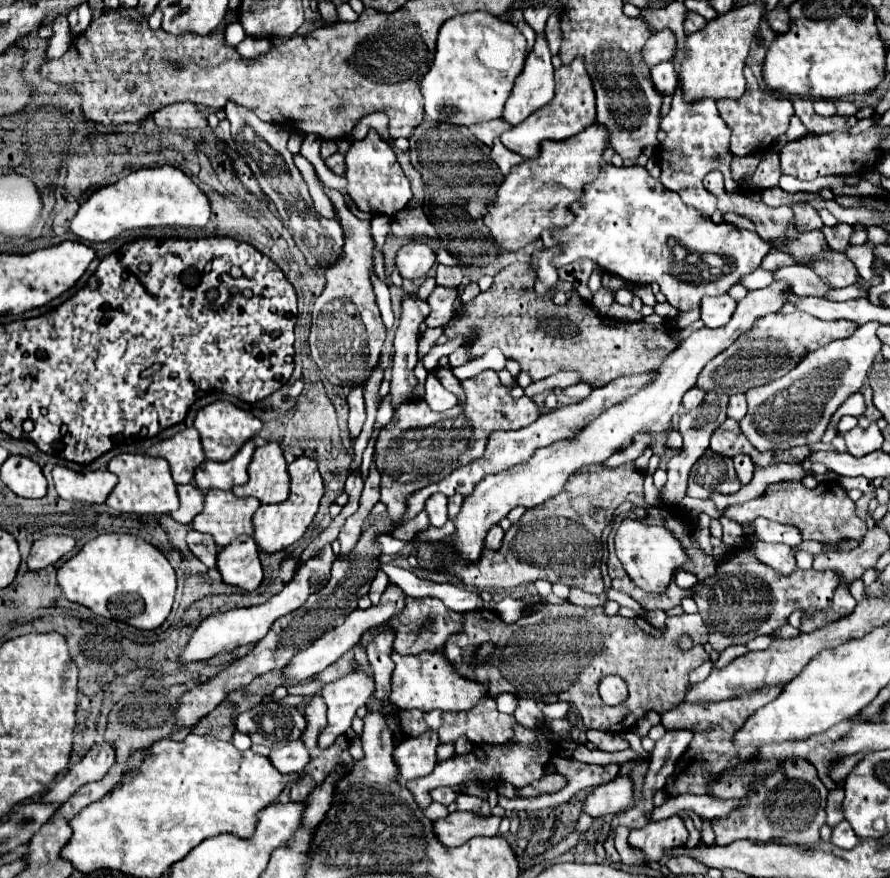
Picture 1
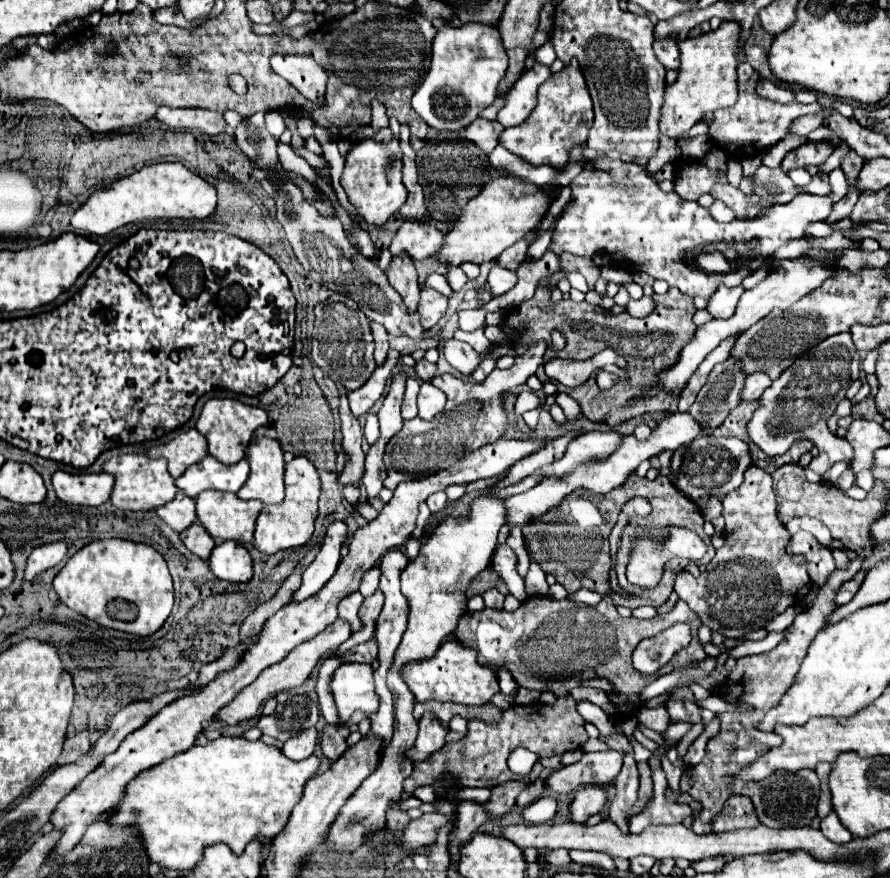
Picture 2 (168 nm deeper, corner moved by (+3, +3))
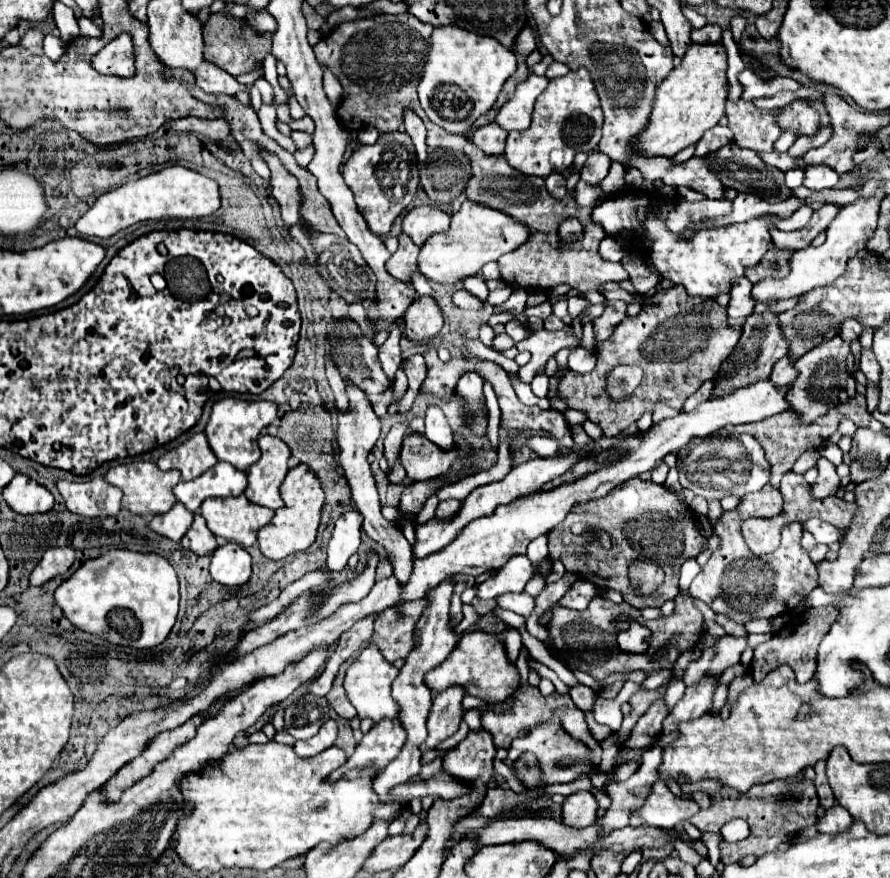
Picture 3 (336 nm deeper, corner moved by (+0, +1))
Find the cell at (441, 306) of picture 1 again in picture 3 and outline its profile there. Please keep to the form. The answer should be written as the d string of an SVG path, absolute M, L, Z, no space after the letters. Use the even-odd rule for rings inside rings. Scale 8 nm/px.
M431 296L417 298L405 312L403 320L405 320L405 336L413 342L421 342L437 336L443 326L441 310Z

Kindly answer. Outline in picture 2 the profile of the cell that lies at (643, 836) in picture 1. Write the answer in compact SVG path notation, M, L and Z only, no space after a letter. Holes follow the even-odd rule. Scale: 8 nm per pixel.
M652 758L648 762L652 768L652 780L654 780L654 800L650 802L650 806L644 812L630 818L630 834L640 834L650 824L666 824L666 826L680 824L680 822L684 822L684 818L688 818L692 814L690 806L666 800L666 796L664 796L666 776L662 772L662 766L658 764L658 760L652 760Z

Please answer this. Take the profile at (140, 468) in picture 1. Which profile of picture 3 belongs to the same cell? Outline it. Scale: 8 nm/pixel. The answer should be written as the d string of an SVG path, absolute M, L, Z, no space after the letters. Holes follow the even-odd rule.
M133 462L133 464L119 464L111 468L105 474L105 480L123 492L121 504L125 510L129 510L131 514L139 514L139 516L155 516L155 514L169 512L173 504L177 502L173 496L173 486L181 480L181 474L177 474L177 470L163 472L153 462Z

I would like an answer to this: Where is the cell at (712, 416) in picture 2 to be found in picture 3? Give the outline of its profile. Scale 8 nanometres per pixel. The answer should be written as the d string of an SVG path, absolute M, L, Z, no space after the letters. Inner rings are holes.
M765 310L761 314L749 316L743 326L739 344L721 366L721 378L719 378L721 382L717 382L719 390L729 390L729 388L737 390L757 380L767 380L773 370L773 364L781 360L787 352L789 352L789 344L785 342L785 338L781 338L781 322L777 322L777 314L773 310ZM727 382L731 382L731 386Z

